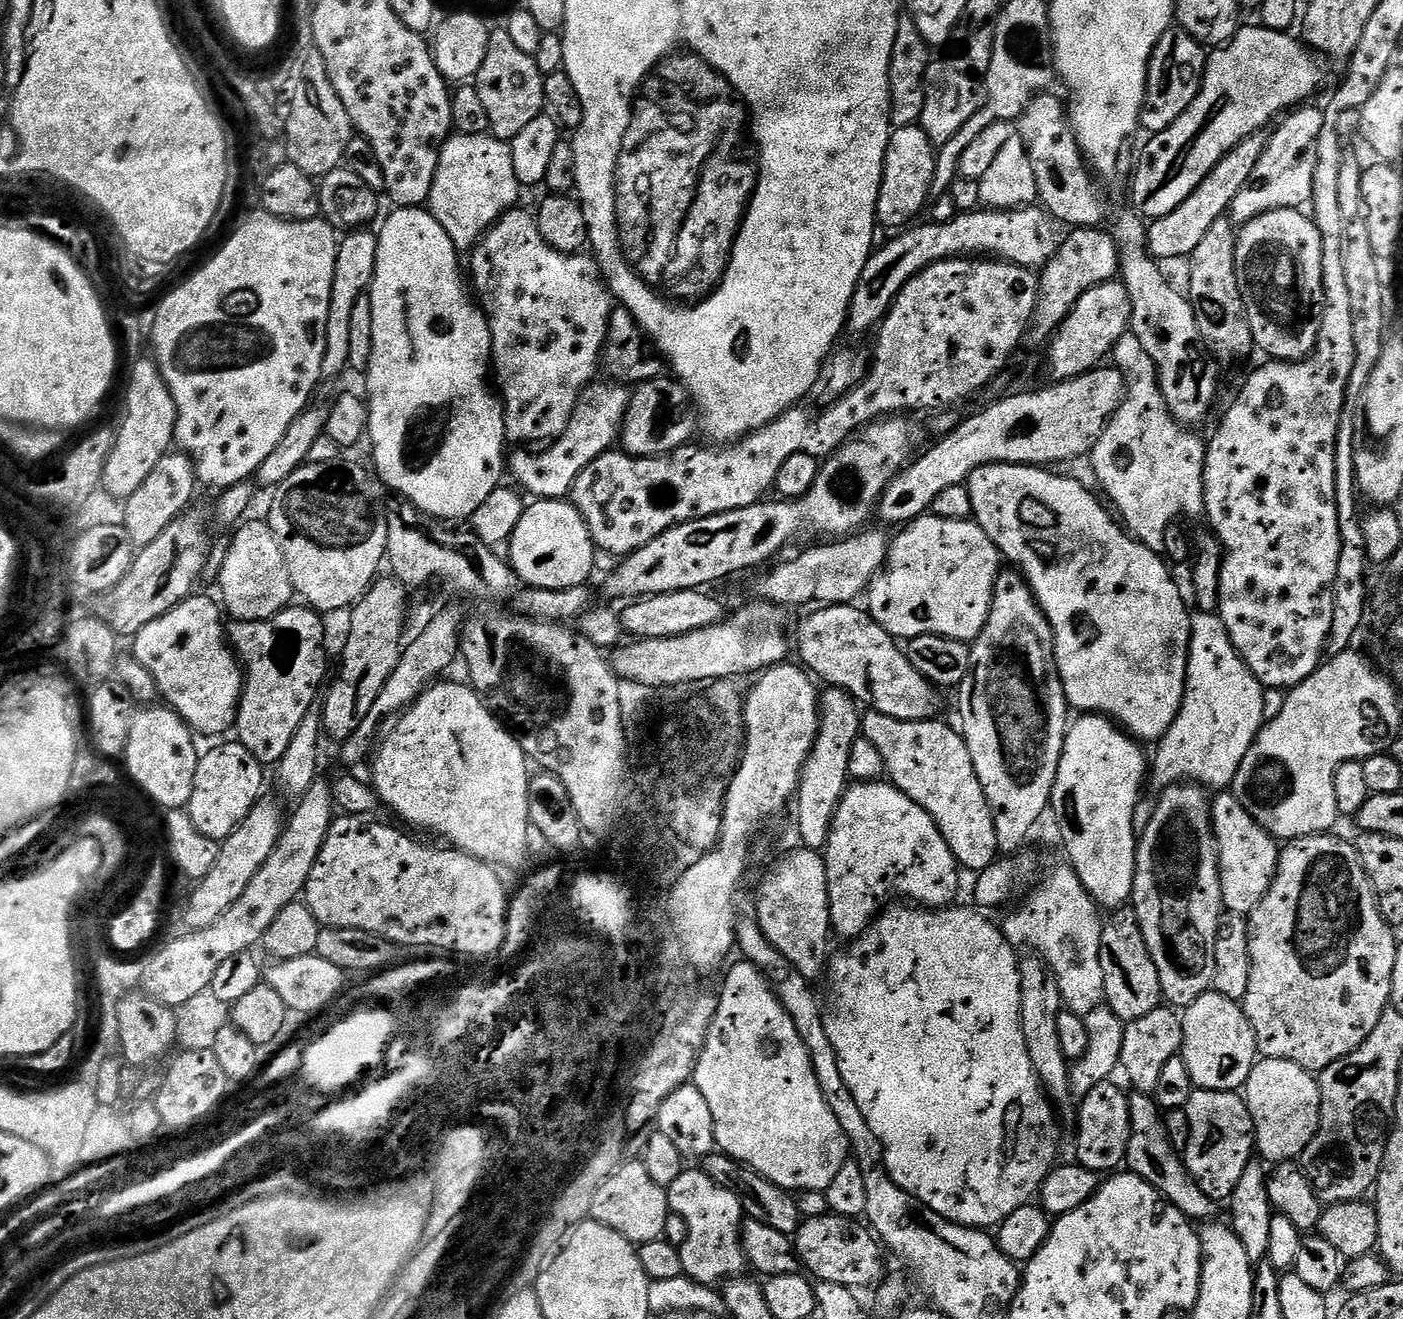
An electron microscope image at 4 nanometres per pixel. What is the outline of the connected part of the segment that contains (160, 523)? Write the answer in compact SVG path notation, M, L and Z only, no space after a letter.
M169 450L160 459L158 466L150 470L146 482L142 482L142 486L138 486L138 490L134 490L134 494L130 494L123 501L122 523L130 534L133 544L143 546L154 542L154 538L159 538L162 530L170 526L170 522L174 522L193 507L195 500L192 499L196 496L196 488L198 489L196 463L192 457L183 450Z

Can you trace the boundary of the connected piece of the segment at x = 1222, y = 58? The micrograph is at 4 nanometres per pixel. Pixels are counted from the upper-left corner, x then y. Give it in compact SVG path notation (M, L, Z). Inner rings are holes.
M1263 26L1256 28L1241 27L1240 31L1223 46L1216 46L1207 53L1207 64L1204 79L1201 82L1197 96L1181 116L1161 132L1151 137L1145 146L1144 153L1139 153L1138 163L1131 177L1132 204L1131 207L1145 221L1151 222L1170 214L1192 191L1200 185L1202 178L1214 170L1214 166L1234 146L1238 146L1247 136L1267 129L1267 124L1279 112L1287 113L1297 106L1303 105L1320 88L1324 80L1324 68L1319 64L1317 53L1313 52L1303 39L1292 37L1288 32L1275 32Z

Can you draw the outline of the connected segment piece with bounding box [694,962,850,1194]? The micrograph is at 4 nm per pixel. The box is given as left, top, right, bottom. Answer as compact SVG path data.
M739 963L729 970L728 978L724 982L724 990L719 991L717 1012L712 1019L712 1025L709 1026L705 1046L700 1050L694 1077L696 1088L702 1090L702 1098L706 1098L706 1103L710 1105L710 1114L714 1114L714 1134L716 1135L717 1149L723 1155L739 1160L742 1164L747 1164L760 1176L766 1177L770 1183L777 1184L779 1188L793 1194L809 1192L810 1190L824 1192L830 1186L830 1182L834 1182L838 1170L842 1170L842 1166L850 1158L848 1139L842 1126L838 1126L838 1118L834 1118L834 1110L830 1110L830 1106L826 1106L826 1098L822 1098L822 1086L818 1086L818 1078L814 1074L814 1066L810 1062L810 1054L806 1050L804 1039L798 1034L788 1011L780 1004L780 999L776 996L772 985L768 983L768 977L754 964Z

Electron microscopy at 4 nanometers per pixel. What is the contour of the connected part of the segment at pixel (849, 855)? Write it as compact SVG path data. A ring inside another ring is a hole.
M862 780L849 783L834 814L832 829L823 846L822 855L828 883L831 927L837 937L845 936L848 942L855 941L871 927L880 916L882 906L892 900L891 896L905 896L905 901L915 902L925 909L941 909L949 907L960 892L962 869L946 838L942 838L934 818L930 818L930 814L926 814L918 802L902 794L902 790L898 790L891 782Z

